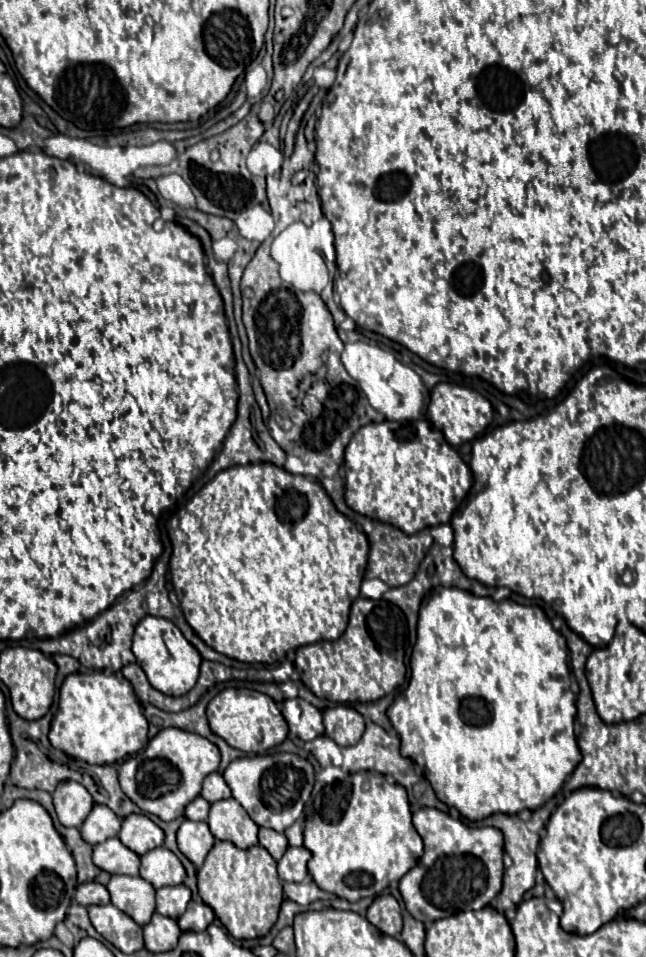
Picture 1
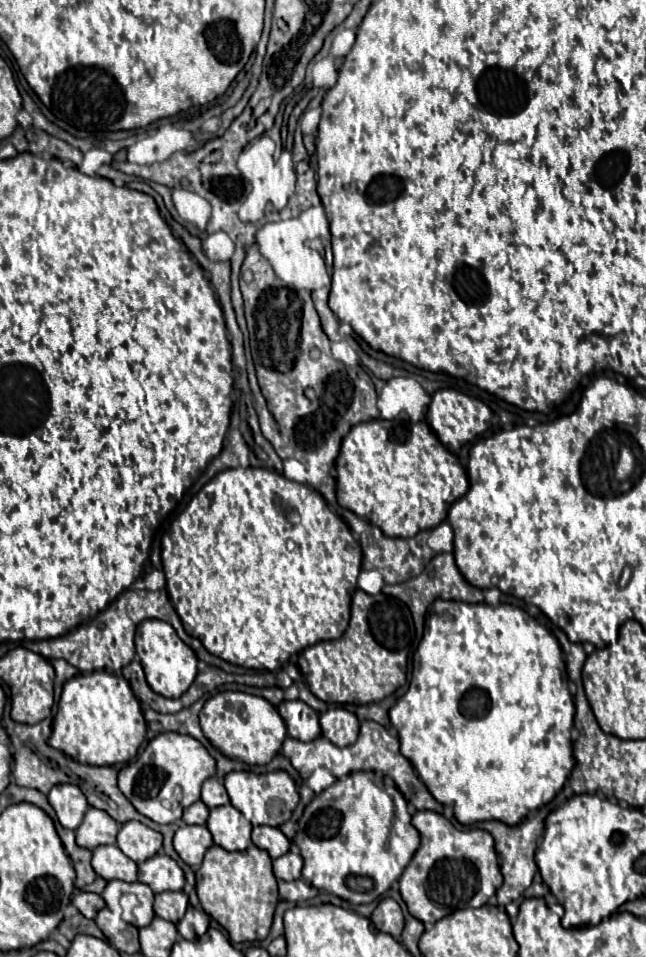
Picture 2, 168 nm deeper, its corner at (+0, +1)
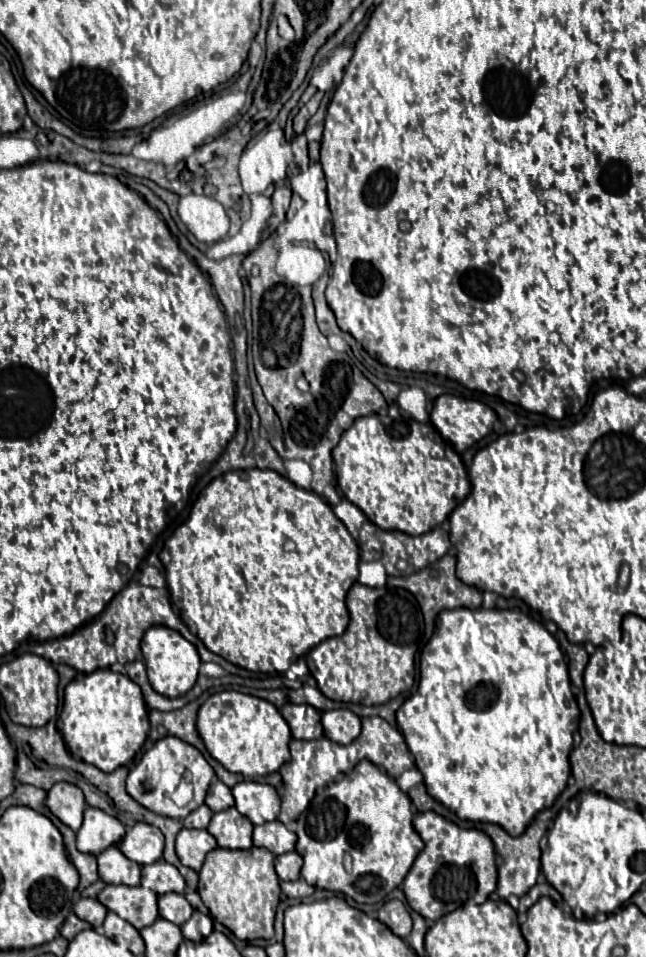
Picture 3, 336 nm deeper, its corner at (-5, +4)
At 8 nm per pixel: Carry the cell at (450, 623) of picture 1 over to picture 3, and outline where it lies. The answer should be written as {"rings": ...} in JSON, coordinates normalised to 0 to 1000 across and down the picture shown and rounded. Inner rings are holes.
{"rings":[[[704,635],[704,637],[686,637],[676,644],[676,656],[670,667],[661,671],[661,675],[652,681],[652,708],[646,723],[624,734],[624,738],[615,742],[615,759],[621,767],[627,769],[627,775],[642,792],[642,800],[655,809],[655,817],[661,821],[661,828],[689,844],[701,846],[714,857],[729,859],[760,859],[791,874],[807,874],[819,859],[828,855],[831,848],[853,844],[859,834],[872,828],[878,821],[878,815],[884,811],[881,803],[881,786],[887,782],[887,765],[896,757],[896,740],[884,725],[884,711],[878,702],[878,690],[868,681],[868,675],[862,669],[844,658],[841,652],[828,650],[807,637],[726,637],[726,635]]]}

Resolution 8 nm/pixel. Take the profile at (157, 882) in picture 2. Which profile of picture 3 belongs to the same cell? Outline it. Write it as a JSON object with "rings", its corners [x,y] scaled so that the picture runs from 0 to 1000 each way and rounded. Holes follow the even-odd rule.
{"rings":[[[243,899],[231,905],[221,905],[218,926],[237,930],[243,936],[262,934],[262,932],[280,934],[286,930],[286,920],[268,903],[255,901],[255,899]]]}

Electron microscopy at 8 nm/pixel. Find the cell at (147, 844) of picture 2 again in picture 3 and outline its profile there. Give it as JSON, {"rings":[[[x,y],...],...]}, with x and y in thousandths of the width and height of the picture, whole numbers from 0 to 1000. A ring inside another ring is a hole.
{"rings":[[[212,859],[206,865],[197,867],[184,886],[200,899],[218,905],[237,903],[252,894],[252,871],[234,861]]]}

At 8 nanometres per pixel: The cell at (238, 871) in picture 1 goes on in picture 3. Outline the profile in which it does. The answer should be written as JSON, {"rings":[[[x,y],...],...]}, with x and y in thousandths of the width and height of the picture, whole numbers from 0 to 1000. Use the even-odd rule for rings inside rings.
{"rings":[[[333,886],[320,892],[308,909],[308,936],[327,957],[351,968],[370,982],[416,982],[423,978],[423,959],[432,945],[432,917],[423,905],[426,894],[413,886],[345,888]]]}

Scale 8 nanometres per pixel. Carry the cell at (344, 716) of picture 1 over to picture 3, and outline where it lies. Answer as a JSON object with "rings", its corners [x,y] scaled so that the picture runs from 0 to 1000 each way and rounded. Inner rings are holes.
{"rings":[[[537,740],[506,742],[497,748],[503,769],[522,777],[543,777],[559,765],[559,752]]]}

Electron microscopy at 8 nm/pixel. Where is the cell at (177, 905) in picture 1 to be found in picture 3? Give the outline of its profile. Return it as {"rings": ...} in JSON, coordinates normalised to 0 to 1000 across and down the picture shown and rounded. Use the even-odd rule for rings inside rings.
{"rings":[[[252,934],[246,936],[246,957],[280,968],[286,961],[293,961],[299,949],[296,945],[286,940],[283,934]]]}

